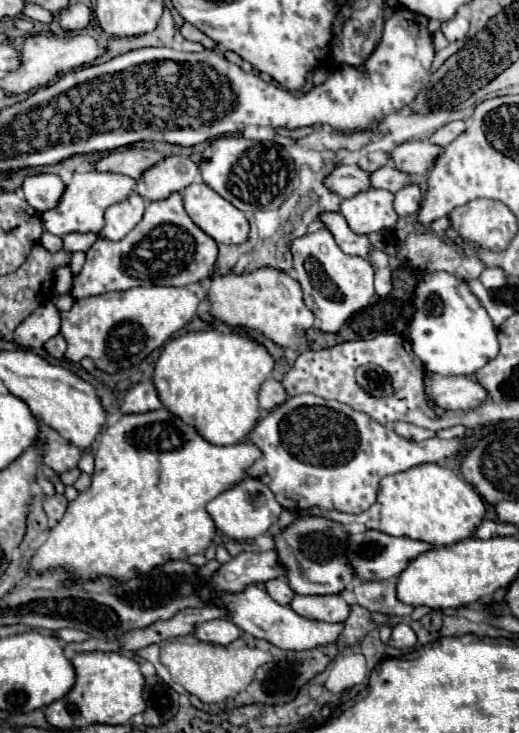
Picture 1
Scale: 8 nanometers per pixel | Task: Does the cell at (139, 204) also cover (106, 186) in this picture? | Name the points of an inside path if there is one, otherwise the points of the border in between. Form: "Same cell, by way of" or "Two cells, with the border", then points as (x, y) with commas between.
Two cells, with the border (99, 235), (105, 226), (105, 211), (111, 205), (126, 201), (126, 198), (129, 198), (130, 194), (133, 194), (133, 191), (135, 191)

